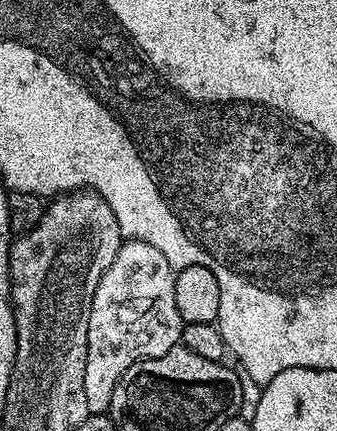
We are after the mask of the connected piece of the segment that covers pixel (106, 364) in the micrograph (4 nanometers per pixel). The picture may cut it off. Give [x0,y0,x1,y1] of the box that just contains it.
[84,239,184,415]

